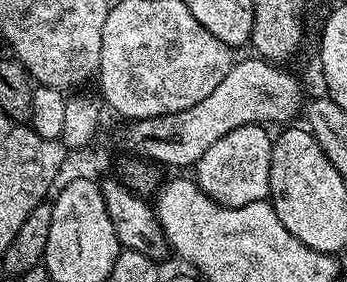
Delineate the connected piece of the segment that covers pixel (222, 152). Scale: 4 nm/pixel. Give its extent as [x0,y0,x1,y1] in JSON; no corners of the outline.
[197,124,273,206]

